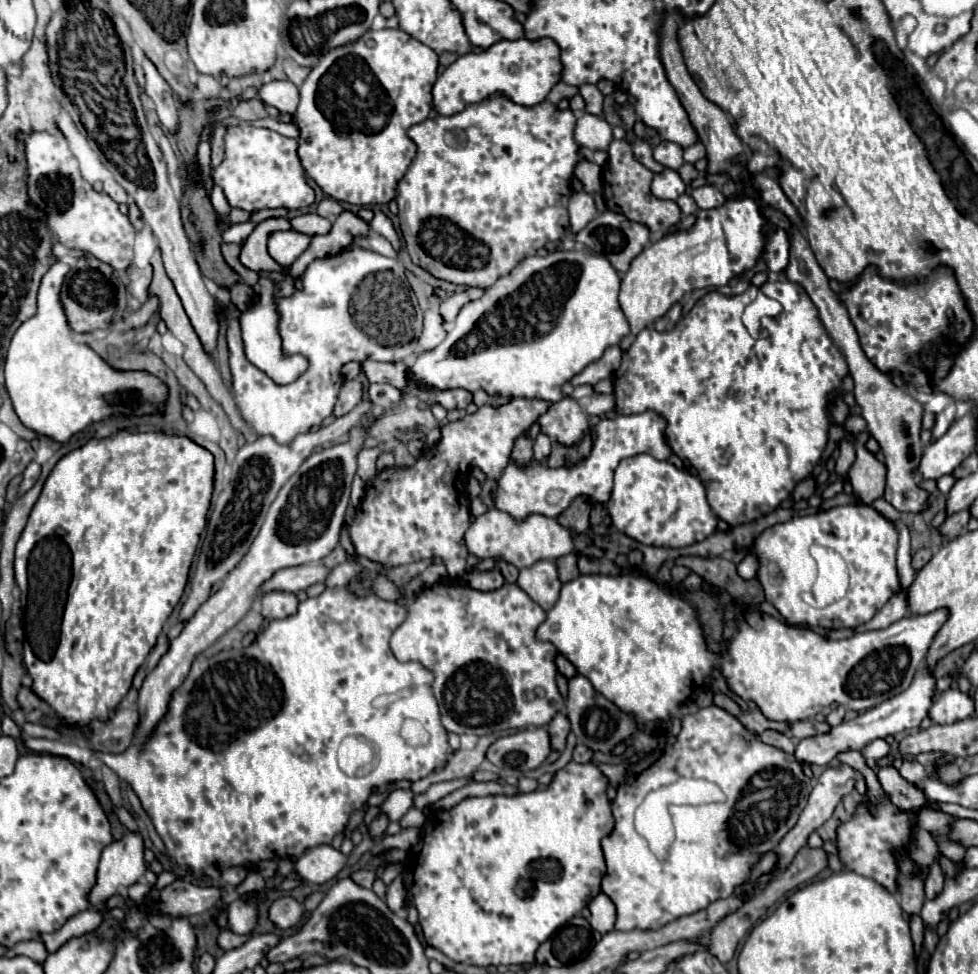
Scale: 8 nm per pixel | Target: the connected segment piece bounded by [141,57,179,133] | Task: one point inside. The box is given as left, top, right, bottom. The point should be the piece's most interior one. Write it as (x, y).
(166, 104)

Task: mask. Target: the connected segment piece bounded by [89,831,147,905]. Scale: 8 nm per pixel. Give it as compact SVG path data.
M127 831L119 841L113 841L103 849L97 883L89 893L91 905L105 903L105 899L117 893L117 887L129 887L143 877L147 871L143 849L139 831Z

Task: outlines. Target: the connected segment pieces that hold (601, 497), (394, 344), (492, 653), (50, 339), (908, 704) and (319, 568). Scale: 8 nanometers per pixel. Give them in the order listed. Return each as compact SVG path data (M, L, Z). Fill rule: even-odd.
M645 411L639 415L617 415L613 419L603 417L595 425L595 441L591 453L581 459L577 465L569 467L549 467L545 461L529 461L529 463L515 463L503 469L497 481L497 497L495 507L509 513L515 519L525 519L531 513L541 513L547 517L561 515L575 497L585 495L591 503L607 503L613 489L613 473L621 459L649 453L655 459L669 459L671 447L665 439L665 425L667 421L653 411Z
M349 247L333 257L323 257L313 261L303 277L301 277L301 289L295 289L289 297L277 297L277 313L279 323L277 331L281 333L283 349L287 355L301 353L309 367L297 381L289 385L277 385L269 375L261 373L251 361L247 361L241 341L241 327L239 317L241 311L231 305L225 309L225 321L227 321L227 347L229 347L229 367L231 367L231 393L235 397L237 409L241 417L255 429L257 435L271 435L277 443L289 443L295 435L307 433L311 427L321 425L331 413L333 405L337 403L340 386L343 382L341 368L351 361L405 361L412 365L417 358L417 339L421 331L421 321L417 321L417 313L411 301L411 287L405 277L405 269L399 259L385 257L381 253L363 249L363 247ZM331 301L333 307L327 309L327 315L323 315L323 303Z
M463 581L435 583L425 587L407 607L407 619L391 635L391 651L399 661L421 661L433 671L433 693L447 731L491 735L505 729L543 727L565 707L557 689L557 649L553 643L535 639L535 629L547 613L517 585L505 583L493 591L477 591Z
M57 261L49 267L45 277L41 279L41 287L37 293L37 313L15 331L5 359L7 391L11 395L15 413L19 415L21 423L33 429L37 435L47 435L59 443L69 441L75 433L83 431L93 421L103 421L105 417L119 411L119 407L129 407L127 413L137 415L161 411L167 395L167 387L157 377L145 371L117 371L109 367L91 347L87 347L85 343L75 343L71 339L71 329L67 325L67 317L59 301L59 289L67 271L69 265L63 261Z
M921 665L921 669L917 671L913 683L909 685L909 689L905 689L903 693L899 693L897 697L891 697L889 701L857 715L855 719L851 721L843 721L841 725L837 727L831 727L829 733L823 733L823 735L813 735L813 737L807 737L807 739L801 739L797 743L797 749L795 749L795 757L799 761L807 761L807 763L817 763L817 765L827 765L831 759L835 759L839 753L843 751L859 751L863 749L867 743L871 743L873 739L879 739L879 737L887 737L887 735L895 735L895 733L901 733L905 729L913 729L913 727L919 727L919 723L927 717L929 713L929 707L933 705L933 697L937 693L937 687L935 687L935 677L933 677L933 667L927 667L927 665Z
M311 563L311 565L297 565L297 567L287 567L279 569L265 585L261 585L261 593L257 599L261 599L269 591L287 591L287 593L297 593L301 589L307 589L313 583L325 581L329 575L329 569L323 563Z

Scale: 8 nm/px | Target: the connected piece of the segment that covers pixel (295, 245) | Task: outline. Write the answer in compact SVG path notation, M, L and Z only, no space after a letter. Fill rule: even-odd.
M293 229L289 231L277 231L269 237L269 255L281 265L289 267L293 261L309 247L309 237L303 233L297 233Z

